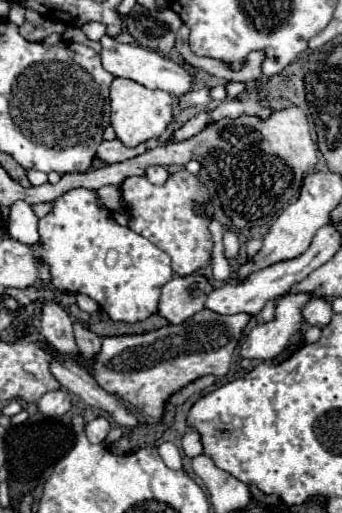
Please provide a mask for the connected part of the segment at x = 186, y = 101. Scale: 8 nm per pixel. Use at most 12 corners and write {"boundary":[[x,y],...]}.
{"boundary":[[209,89],[189,91],[177,97],[177,107],[207,105]]}

